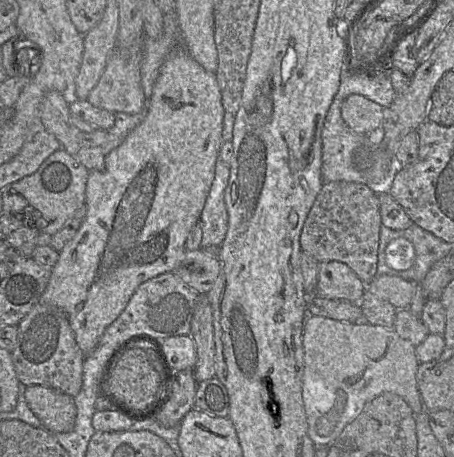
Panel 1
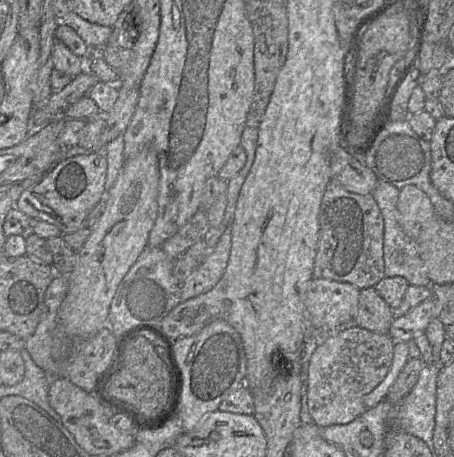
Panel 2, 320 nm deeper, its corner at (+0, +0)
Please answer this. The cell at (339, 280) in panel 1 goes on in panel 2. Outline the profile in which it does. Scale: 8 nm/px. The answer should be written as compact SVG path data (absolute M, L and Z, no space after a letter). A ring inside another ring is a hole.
M375 287L360 290L354 324L379 334L388 334L395 311L379 295Z

